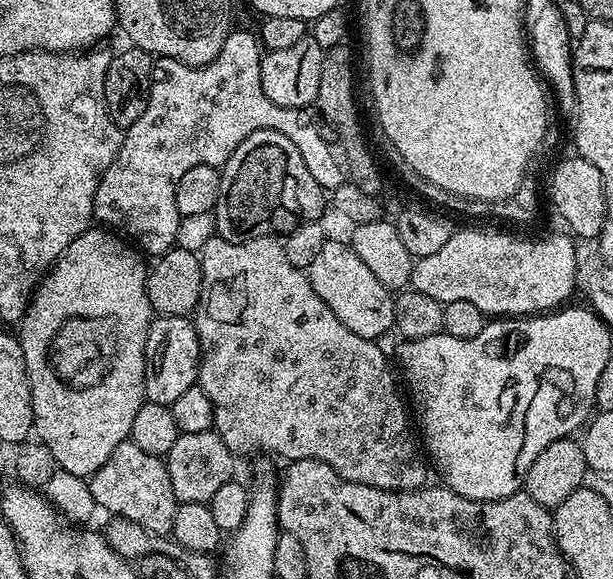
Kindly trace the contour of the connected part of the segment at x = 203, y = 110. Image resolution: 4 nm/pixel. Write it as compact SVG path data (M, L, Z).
M234 28L224 40L224 48L220 48L216 60L207 66L175 65L170 68L174 70L168 71L159 82L157 79L151 85L148 104L144 112L140 112L140 120L125 127L120 152L96 188L94 217L103 227L125 236L146 256L161 256L175 249L180 215L174 203L174 191L180 184L180 178L197 165L221 167L238 145L252 136L252 132L275 130L288 136L288 140L300 148L300 156L304 156L308 168L312 171L319 169L318 165L326 158L326 150L321 140L310 134L311 111L296 106L281 106L268 100L260 80L263 53L263 47L255 35L253 38L248 31Z

